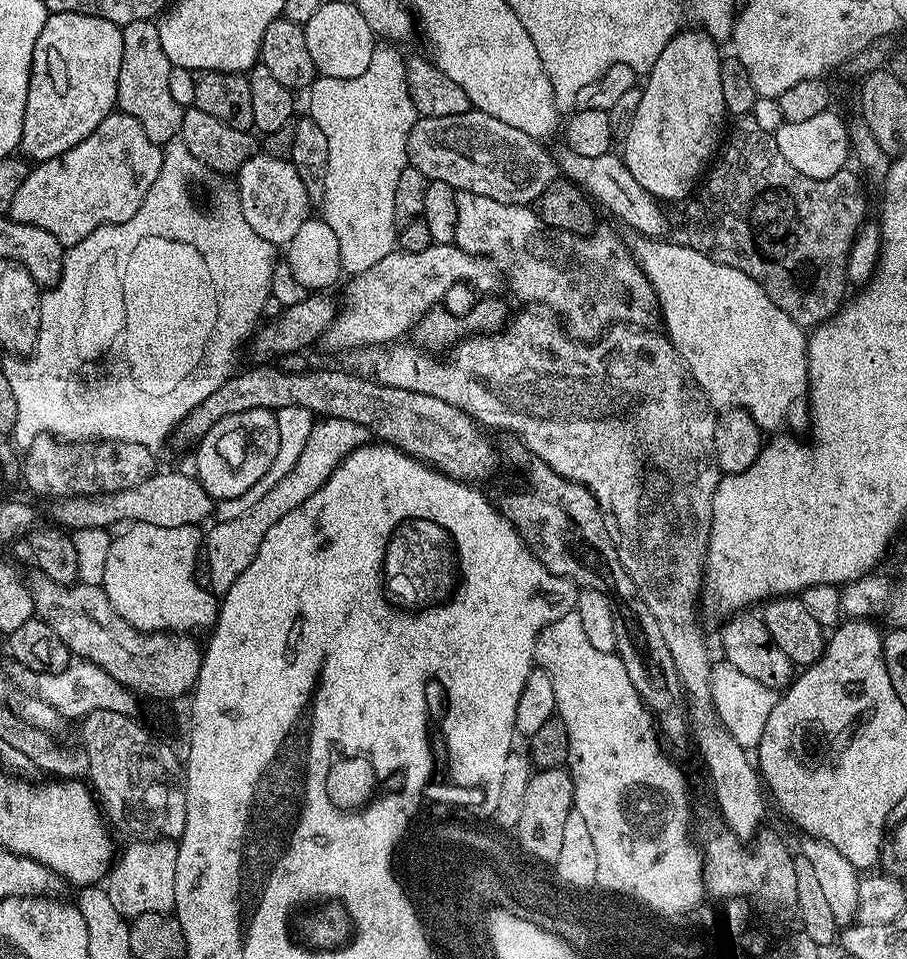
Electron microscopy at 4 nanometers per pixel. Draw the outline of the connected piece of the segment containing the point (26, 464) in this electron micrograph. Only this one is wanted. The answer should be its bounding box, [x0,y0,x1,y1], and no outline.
[22,435,157,498]

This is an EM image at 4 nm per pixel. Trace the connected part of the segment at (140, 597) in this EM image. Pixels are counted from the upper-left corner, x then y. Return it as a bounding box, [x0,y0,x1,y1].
[103,523,218,634]

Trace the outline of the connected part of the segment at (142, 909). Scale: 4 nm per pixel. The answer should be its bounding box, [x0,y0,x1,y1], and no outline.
[106,840,178,918]

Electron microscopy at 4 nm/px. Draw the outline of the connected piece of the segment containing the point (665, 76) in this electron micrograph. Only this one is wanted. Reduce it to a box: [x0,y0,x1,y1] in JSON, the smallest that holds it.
[622,30,726,202]

